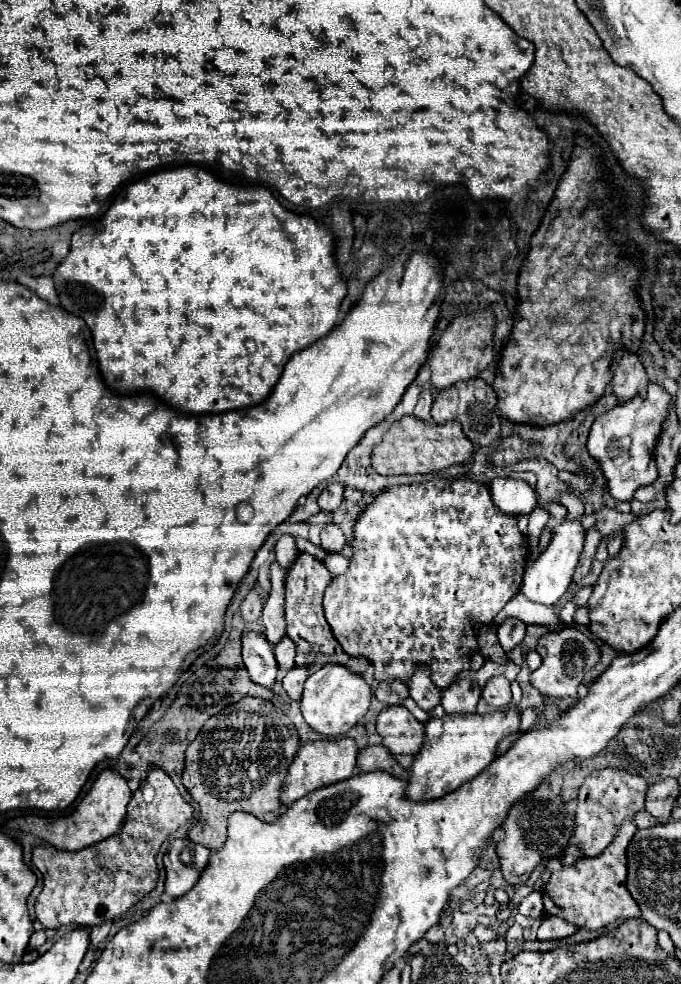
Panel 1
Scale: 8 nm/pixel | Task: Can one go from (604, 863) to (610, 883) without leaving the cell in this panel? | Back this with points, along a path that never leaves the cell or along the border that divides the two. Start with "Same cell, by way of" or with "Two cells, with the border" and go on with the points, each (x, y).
Same cell, by way of (602, 873)

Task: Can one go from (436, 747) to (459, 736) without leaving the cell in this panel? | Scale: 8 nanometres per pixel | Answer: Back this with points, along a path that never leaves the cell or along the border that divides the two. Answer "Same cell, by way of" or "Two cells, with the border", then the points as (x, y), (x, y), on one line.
Same cell, by way of (450, 746)

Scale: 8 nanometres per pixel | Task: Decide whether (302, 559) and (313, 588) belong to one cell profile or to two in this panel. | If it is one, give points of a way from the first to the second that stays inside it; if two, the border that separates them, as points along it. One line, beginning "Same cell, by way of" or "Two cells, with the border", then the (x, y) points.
Same cell, by way of (311, 580), (311, 587)

